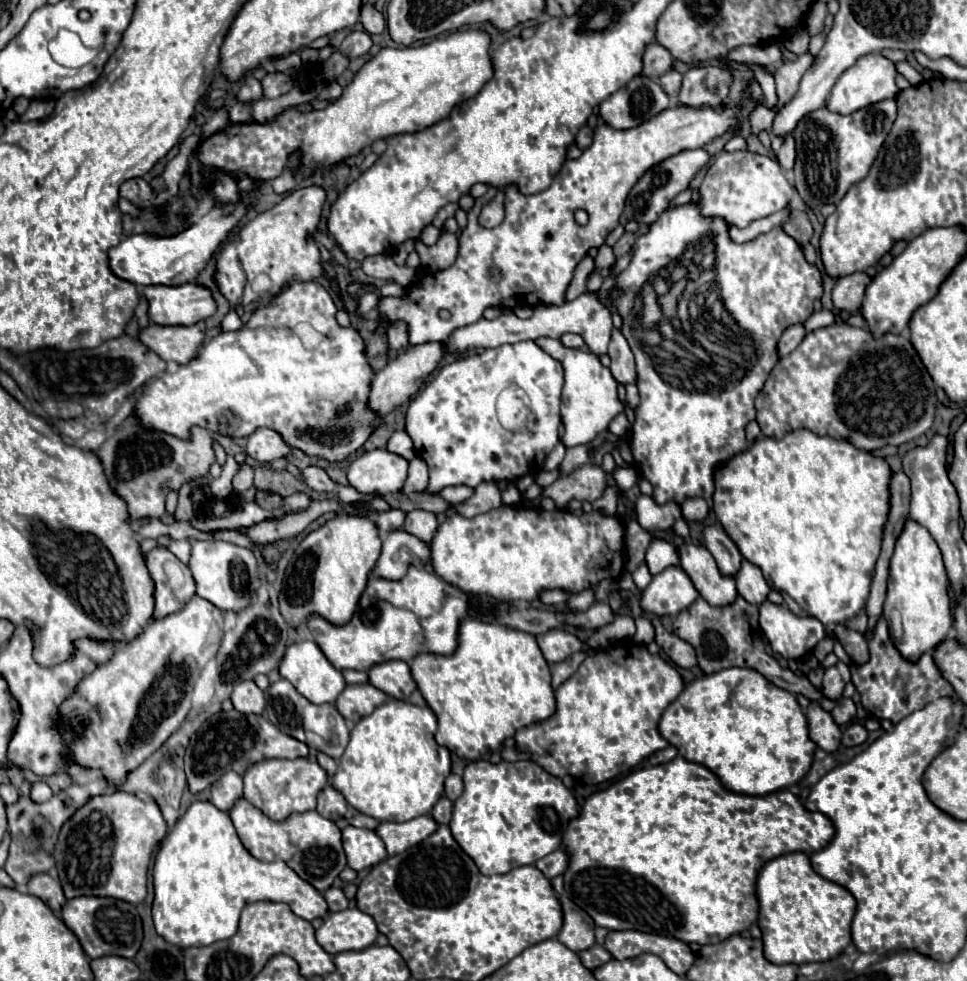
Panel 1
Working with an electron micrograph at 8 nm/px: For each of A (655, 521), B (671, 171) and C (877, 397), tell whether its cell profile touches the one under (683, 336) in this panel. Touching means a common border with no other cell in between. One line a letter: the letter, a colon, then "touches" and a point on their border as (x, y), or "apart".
A: touches (664, 502)
B: touches (658, 216)
C: touches (762, 387)

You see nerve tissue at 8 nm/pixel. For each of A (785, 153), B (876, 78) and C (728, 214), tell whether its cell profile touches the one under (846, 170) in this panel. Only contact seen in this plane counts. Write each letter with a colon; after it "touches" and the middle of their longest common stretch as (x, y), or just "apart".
A: touches (795, 153)
B: touches (857, 109)
C: touches (793, 187)

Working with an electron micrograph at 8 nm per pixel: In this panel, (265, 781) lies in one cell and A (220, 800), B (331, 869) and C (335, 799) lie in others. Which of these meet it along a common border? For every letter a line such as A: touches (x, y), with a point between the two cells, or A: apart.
A: touches (242, 785)
B: touches (270, 817)
C: touches (318, 794)

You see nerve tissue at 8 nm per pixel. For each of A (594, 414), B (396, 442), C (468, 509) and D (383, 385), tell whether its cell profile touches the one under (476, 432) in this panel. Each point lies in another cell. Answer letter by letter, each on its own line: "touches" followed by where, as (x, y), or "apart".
A: touches (563, 376)
B: touches (411, 440)
C: touches (485, 481)
D: touches (416, 392)

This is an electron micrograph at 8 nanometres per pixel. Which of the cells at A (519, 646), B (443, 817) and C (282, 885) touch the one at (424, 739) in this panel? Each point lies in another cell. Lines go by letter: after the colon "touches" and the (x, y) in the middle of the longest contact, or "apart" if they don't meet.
A: touches (436, 730)
B: touches (434, 804)
C: apart

